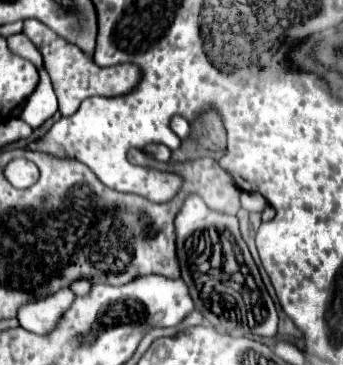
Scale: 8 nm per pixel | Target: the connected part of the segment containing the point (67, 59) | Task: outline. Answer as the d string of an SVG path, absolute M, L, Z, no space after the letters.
M26 19L22 33L38 47L44 57L44 67L50 75L52 87L58 99L58 110L61 115L72 115L86 97L102 95L102 97L118 97L132 91L140 81L140 69L132 63L122 63L114 67L98 67L90 57L86 57L76 45L70 45L62 37L58 37L52 29L48 29L38 19Z

